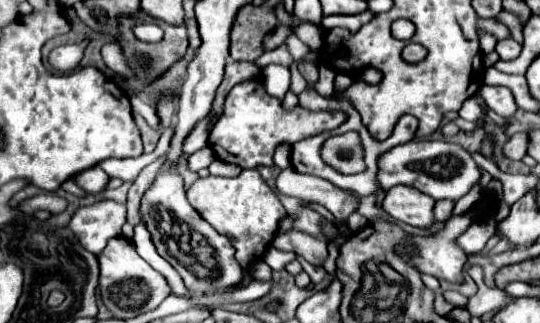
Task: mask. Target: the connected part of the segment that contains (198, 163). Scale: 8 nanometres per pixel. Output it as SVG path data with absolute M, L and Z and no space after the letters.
M204 146L203 149L188 157L187 164L191 171L198 172L203 168L208 168L212 160L214 160L214 152L208 146Z

